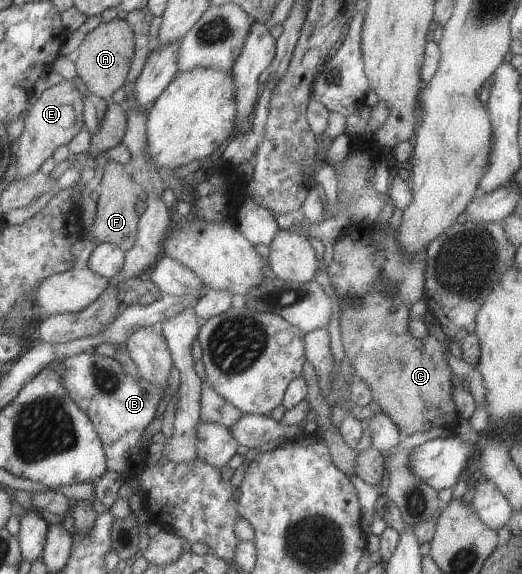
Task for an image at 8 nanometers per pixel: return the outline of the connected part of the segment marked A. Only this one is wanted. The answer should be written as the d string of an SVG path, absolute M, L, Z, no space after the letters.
M111 19L99 23L96 29L87 33L78 45L77 59L74 61L77 76L91 95L100 99L111 97L126 82L130 58L134 51L134 36L130 24L124 19Z

